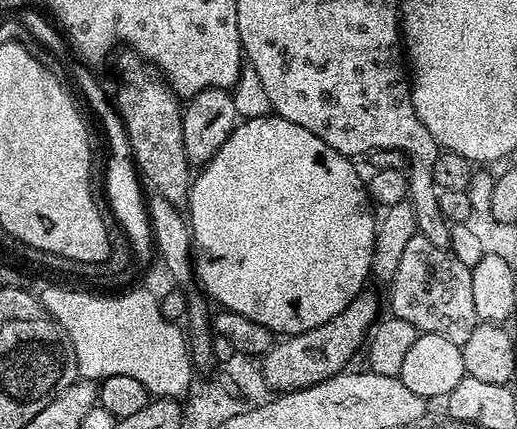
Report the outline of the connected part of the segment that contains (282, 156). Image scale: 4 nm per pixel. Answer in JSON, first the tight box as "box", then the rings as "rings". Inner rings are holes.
{"box":[188,114,376,338],"rings":[[[271,114],[251,120],[242,120],[228,138],[228,142],[224,142],[224,146],[220,146],[218,153],[199,171],[202,173],[199,176],[197,173],[193,177],[190,186],[188,223],[190,234],[194,238],[194,276],[196,284],[198,280],[199,286],[203,288],[201,291],[215,305],[218,303],[219,309],[244,314],[244,318],[252,318],[252,322],[260,322],[260,326],[264,326],[268,331],[282,338],[304,334],[316,326],[324,326],[324,322],[336,318],[336,314],[340,314],[346,309],[358,297],[358,293],[367,287],[366,279],[369,281],[372,276],[370,263],[374,249],[376,212],[372,207],[364,176],[354,169],[354,164],[355,161],[351,157],[332,150],[332,146],[328,146],[328,142],[316,138],[316,134],[312,134],[312,130],[304,130],[304,126],[296,126],[296,122],[288,122],[283,116]],[[218,160],[278,160],[278,164],[282,164],[282,160],[294,160],[294,164],[290,164],[290,172],[294,172],[294,180],[262,180],[262,176],[258,176],[258,180],[254,180],[254,176],[250,176],[250,180],[242,180],[242,176],[238,176],[238,172],[246,172],[246,168],[242,168],[242,164],[218,164]]]}

